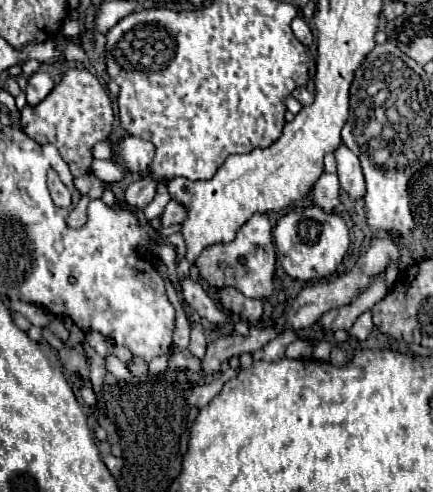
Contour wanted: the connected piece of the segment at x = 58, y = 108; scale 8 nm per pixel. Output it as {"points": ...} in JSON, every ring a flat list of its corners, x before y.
{"points":[[79,67,67,69,61,81,39,105,25,105,25,109,21,111,21,129,39,143,53,143,67,161,73,177,89,173,93,161,91,149,97,141,105,139,105,135,111,133,113,121,115,115,109,93,93,73]]}

